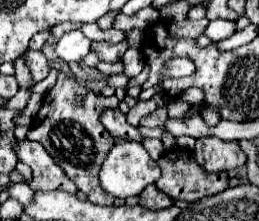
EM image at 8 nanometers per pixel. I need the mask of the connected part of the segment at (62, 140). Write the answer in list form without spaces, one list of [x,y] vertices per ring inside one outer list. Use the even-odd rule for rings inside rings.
[[[64,71],[58,73],[56,85],[44,95],[44,103],[36,115],[36,121],[32,123],[28,131],[30,141],[42,143],[42,147],[52,155],[52,159],[64,169],[64,173],[76,183],[76,187],[88,197],[88,201],[96,205],[112,205],[114,197],[104,193],[100,183],[98,183],[98,171],[104,161],[104,155],[112,149],[114,139],[112,135],[104,129],[100,121],[100,113],[104,109],[116,109],[118,107],[118,97],[104,97],[76,81],[74,75],[66,75]],[[72,95],[84,95],[84,107],[72,109]],[[88,137],[92,143],[88,143]]]

